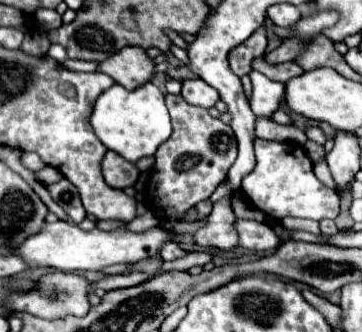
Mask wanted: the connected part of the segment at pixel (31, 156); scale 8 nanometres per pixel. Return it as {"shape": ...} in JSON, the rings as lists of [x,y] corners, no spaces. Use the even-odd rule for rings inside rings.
{"shape":[[[25,152],[21,160],[23,160],[23,166],[31,168],[33,172],[37,172],[37,170],[41,170],[41,168],[45,168],[45,166],[47,166],[47,164],[45,164],[45,162],[35,154],[35,152]]]}

